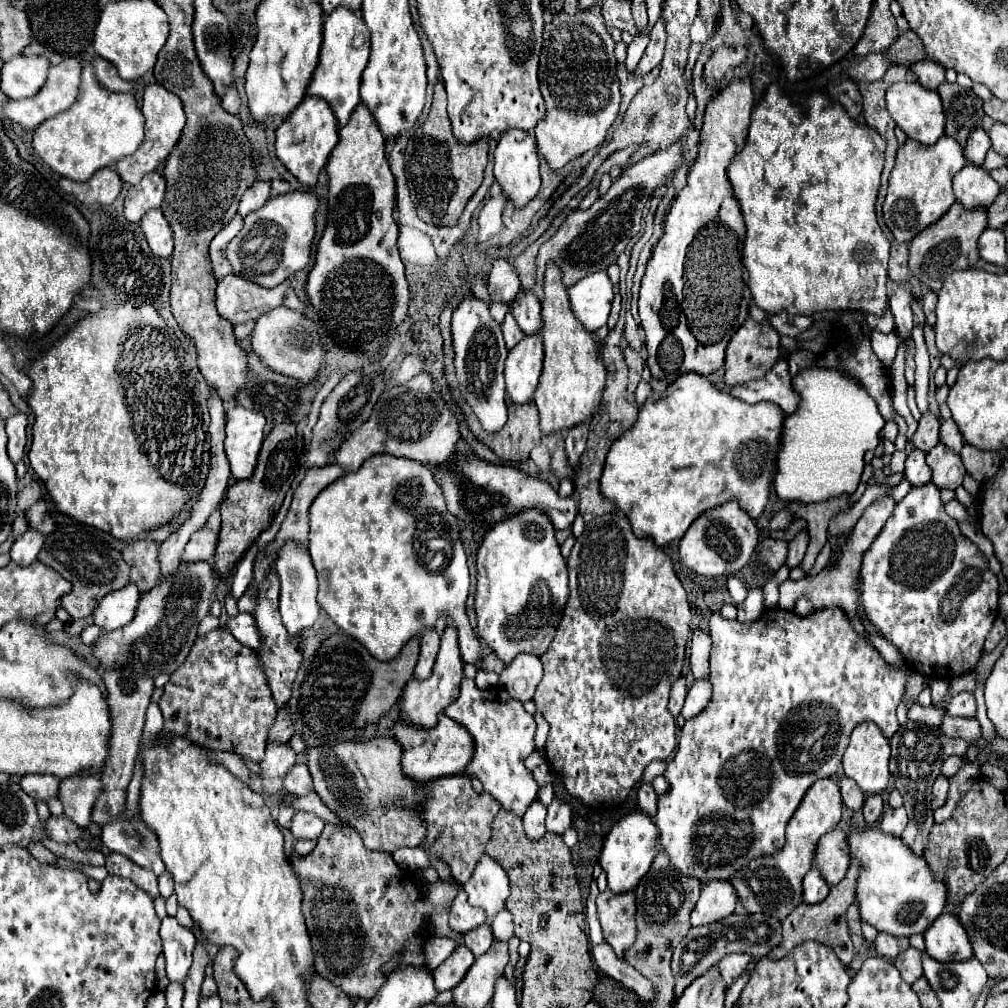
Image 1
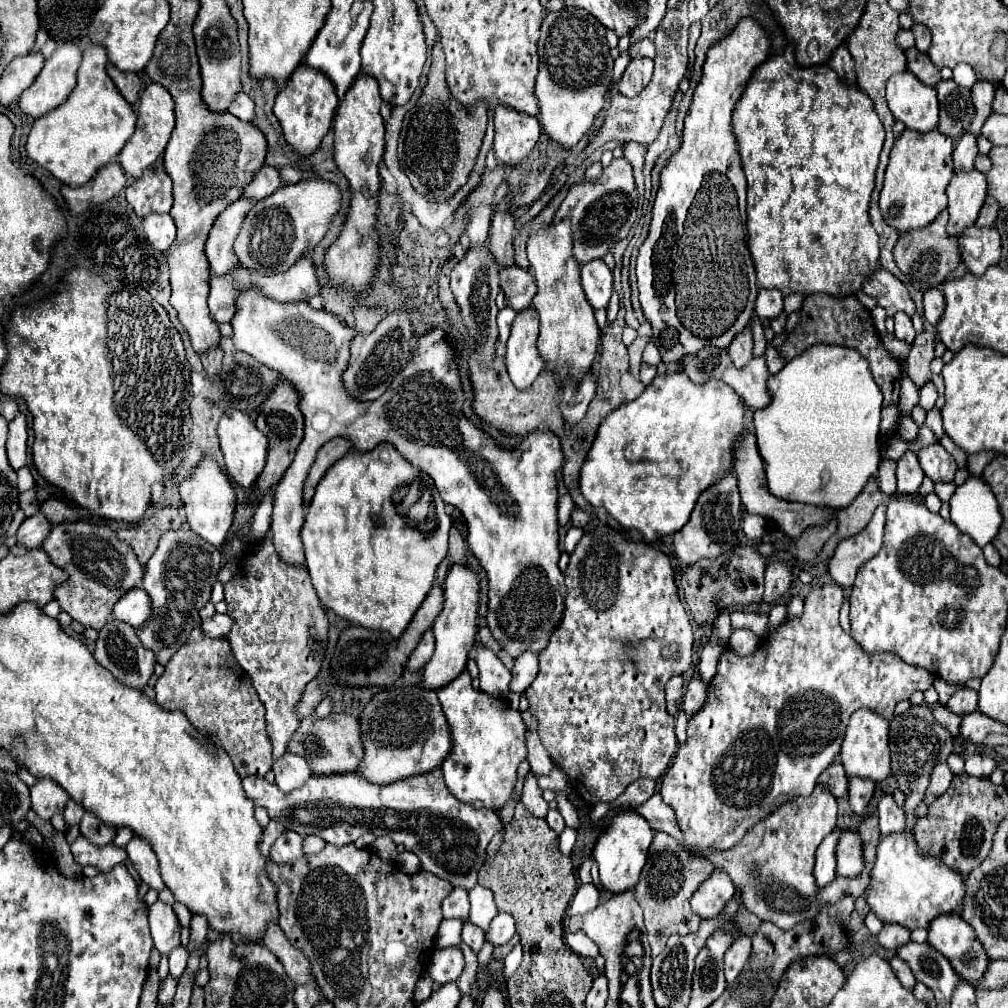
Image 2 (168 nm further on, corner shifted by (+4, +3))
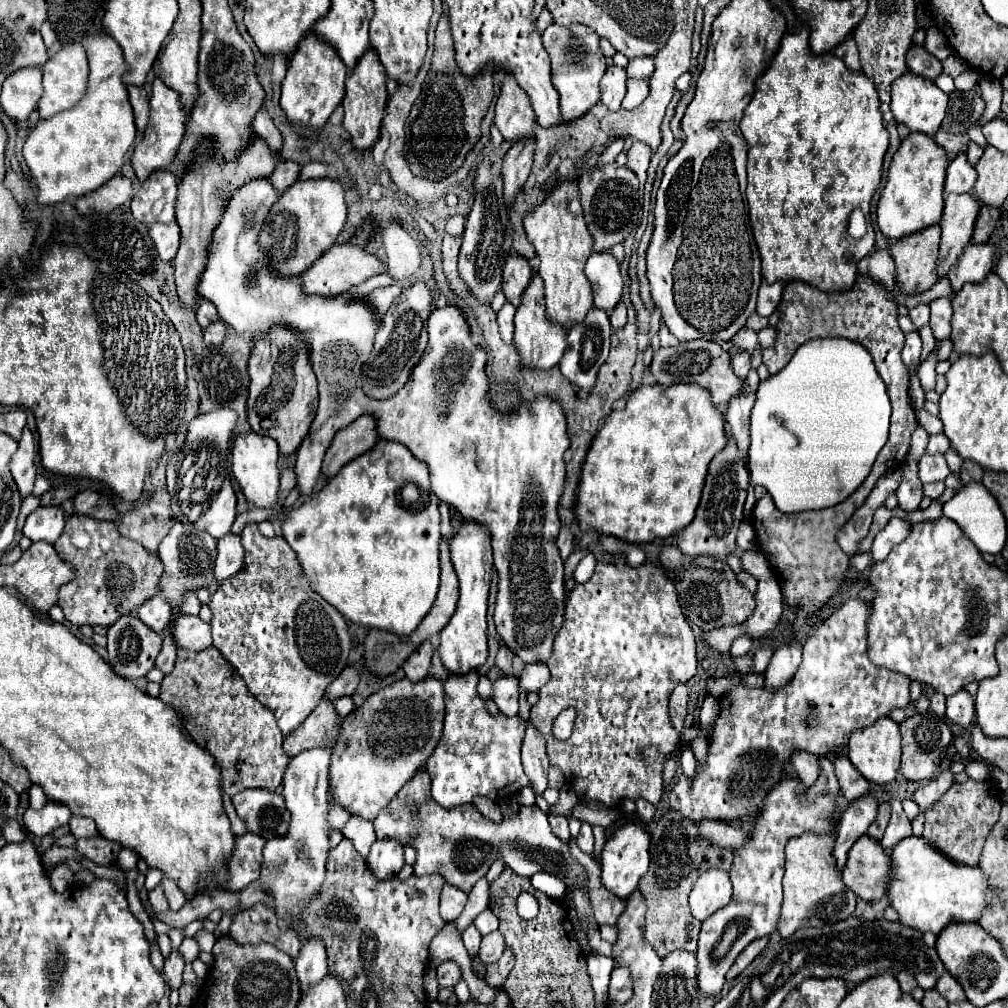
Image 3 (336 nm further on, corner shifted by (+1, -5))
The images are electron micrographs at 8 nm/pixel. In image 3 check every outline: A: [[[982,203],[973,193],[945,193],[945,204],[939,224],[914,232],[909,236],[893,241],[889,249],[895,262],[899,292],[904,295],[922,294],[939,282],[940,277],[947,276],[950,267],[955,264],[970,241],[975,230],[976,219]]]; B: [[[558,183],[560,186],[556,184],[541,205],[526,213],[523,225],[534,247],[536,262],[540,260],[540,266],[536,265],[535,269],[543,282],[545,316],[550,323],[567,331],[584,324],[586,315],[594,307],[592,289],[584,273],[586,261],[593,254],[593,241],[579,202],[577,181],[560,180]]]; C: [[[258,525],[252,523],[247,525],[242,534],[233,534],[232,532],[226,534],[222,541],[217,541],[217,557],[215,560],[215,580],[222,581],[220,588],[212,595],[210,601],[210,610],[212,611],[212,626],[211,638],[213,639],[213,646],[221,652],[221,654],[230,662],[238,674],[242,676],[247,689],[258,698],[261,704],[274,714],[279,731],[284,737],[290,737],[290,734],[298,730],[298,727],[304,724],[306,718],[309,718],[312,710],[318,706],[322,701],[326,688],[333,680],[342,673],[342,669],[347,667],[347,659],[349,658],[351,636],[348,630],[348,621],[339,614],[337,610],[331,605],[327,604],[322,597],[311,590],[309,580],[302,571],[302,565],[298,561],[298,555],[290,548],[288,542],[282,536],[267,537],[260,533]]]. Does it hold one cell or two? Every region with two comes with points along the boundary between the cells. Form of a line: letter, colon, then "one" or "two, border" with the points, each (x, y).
A: two, border (939, 224), (941, 231), (938, 246), (939, 260), (936, 269), (939, 277)
B: one
C: two, border (241, 535), (240, 540), (244, 550), (243, 564), (222, 581)

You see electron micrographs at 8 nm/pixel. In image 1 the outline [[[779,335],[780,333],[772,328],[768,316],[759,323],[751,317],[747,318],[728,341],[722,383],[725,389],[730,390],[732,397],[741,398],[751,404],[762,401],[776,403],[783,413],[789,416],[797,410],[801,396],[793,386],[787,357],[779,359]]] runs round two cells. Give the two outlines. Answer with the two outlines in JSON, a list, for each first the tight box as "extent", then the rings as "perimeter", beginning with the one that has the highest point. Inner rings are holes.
[{"extent":[722,316,781,390],"perimeter":[[[768,316],[759,323],[751,319],[751,317],[747,318],[739,326],[739,329],[736,329],[726,347],[725,375],[722,378],[724,388],[732,390],[732,388],[745,385],[747,382],[763,379],[772,366],[775,366],[775,362],[779,361],[779,351],[781,351],[779,335],[780,333],[772,328]]]},{"extent":[730,357,801,416],"perimeter":[[[787,357],[775,362],[763,379],[734,387],[730,394],[751,404],[762,401],[776,403],[786,416],[795,413],[801,402],[801,396],[793,386]]]}]

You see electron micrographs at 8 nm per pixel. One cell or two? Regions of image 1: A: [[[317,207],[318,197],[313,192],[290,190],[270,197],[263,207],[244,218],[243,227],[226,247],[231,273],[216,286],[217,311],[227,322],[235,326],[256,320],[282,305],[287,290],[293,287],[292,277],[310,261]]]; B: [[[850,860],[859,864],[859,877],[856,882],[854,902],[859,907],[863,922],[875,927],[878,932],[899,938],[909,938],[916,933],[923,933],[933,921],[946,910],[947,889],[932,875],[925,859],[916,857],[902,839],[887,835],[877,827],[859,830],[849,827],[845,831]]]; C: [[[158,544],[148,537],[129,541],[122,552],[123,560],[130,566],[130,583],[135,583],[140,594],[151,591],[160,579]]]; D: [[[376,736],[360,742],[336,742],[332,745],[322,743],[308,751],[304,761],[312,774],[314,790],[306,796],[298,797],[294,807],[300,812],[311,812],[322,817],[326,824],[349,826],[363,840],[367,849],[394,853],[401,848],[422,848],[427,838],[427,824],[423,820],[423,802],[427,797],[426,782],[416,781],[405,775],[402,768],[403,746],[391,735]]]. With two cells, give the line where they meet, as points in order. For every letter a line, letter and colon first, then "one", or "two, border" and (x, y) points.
A: two, border (231, 273), (261, 284), (264, 287), (273, 287), (285, 279), (290, 279)
B: one
C: one
D: two, border (314, 789), (322, 802), (345, 824)

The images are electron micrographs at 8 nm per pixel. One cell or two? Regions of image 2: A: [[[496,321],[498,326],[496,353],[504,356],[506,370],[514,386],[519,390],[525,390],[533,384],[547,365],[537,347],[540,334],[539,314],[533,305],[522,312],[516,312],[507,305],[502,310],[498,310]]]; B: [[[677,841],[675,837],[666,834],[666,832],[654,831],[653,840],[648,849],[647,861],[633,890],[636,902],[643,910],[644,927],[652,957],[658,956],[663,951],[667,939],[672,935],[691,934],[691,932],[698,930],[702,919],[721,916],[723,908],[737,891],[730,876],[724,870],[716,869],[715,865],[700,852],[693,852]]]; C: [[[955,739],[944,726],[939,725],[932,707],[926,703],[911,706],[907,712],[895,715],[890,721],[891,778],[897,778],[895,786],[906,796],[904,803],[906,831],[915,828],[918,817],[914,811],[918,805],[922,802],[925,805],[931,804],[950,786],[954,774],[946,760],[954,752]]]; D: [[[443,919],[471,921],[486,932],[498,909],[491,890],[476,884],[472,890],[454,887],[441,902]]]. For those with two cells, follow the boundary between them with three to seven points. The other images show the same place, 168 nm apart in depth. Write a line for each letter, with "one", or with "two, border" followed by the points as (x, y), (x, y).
A: two, border (517, 312), (510, 325), (505, 345), (505, 355)
B: two, border (715, 868), (689, 898), (692, 911), (702, 918)
C: two, border (946, 761), (941, 761), (930, 773), (928, 785), (922, 798), (923, 801)
D: two, border (468, 891), (469, 906), (468, 920)

